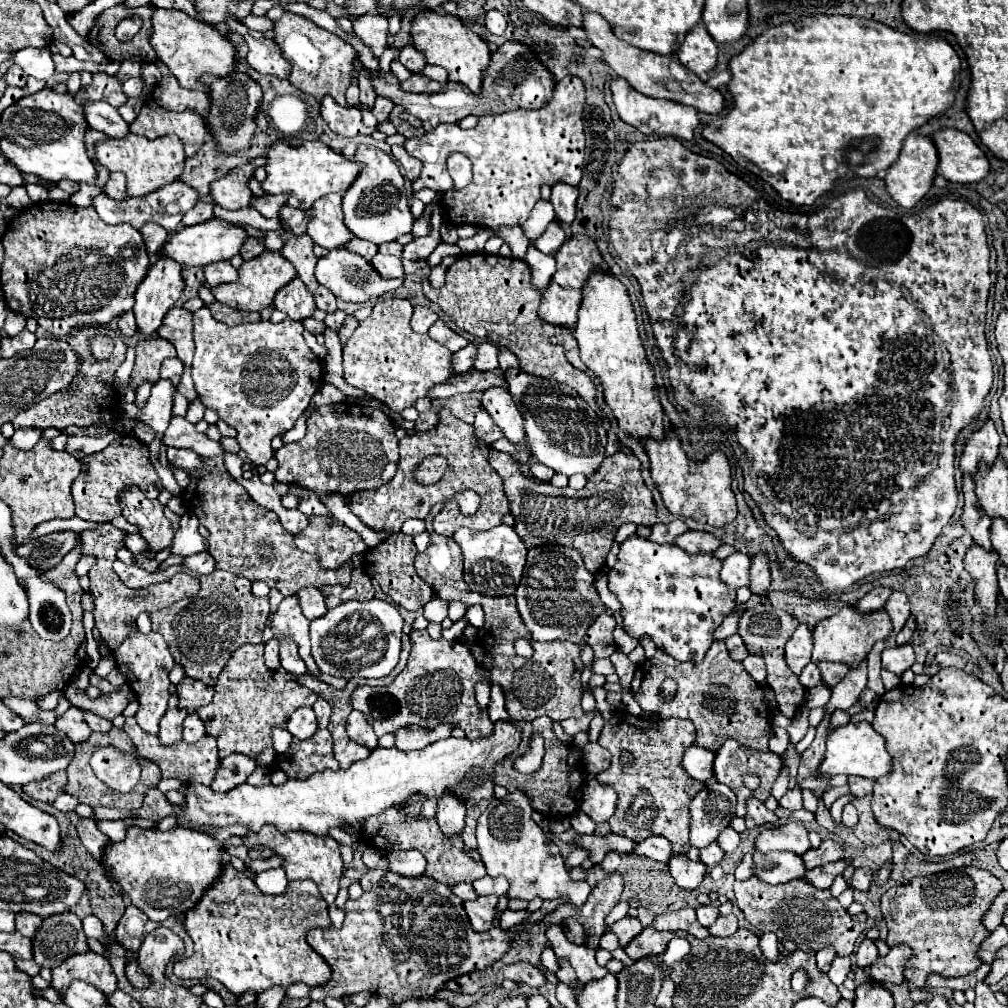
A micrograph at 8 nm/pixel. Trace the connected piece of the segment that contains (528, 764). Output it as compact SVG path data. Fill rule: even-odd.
M534 735L532 741L530 741L530 749L514 761L514 767L520 773L532 773L540 767L542 757L544 757L544 741L542 741L542 737Z

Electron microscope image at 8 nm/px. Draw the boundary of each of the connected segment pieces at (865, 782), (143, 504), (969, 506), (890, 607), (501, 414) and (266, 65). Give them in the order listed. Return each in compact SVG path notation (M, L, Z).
M848 777L848 783L850 783L852 795L856 795L856 797L870 795L872 787L874 787L874 779L862 779L862 777Z
M130 487L122 493L120 507L126 521L140 527L140 535L150 543L152 551L158 553L160 549L172 545L172 523L166 519L164 505L158 499L146 499L142 491Z
M964 475L964 485L962 485L962 493L964 493L962 523L964 523L966 531L974 537L974 541L990 551L992 549L992 545L990 545L992 519L986 515L986 511L982 511L982 507L978 507L978 497L976 497L974 489L976 489L974 479Z
M894 591L886 603L886 611L892 619L892 625L894 625L894 631L890 635L898 635L900 629L906 625L908 617L910 617L910 601L908 601L908 595L904 591Z
M492 387L484 391L482 407L486 407L486 411L494 417L494 423L502 429L504 437L514 445L522 445L532 461L532 451L530 445L526 443L526 433L524 433L524 415L520 413L512 395L502 387Z
M228 15L226 21L230 31L236 31L240 33L246 43L248 43L248 63L260 71L260 73L270 73L270 75L276 75L276 77L288 77L290 73L290 63L284 59L278 43L274 43L274 39L268 39L264 37L264 33L260 31L252 31L248 29L240 19L234 19L234 15Z

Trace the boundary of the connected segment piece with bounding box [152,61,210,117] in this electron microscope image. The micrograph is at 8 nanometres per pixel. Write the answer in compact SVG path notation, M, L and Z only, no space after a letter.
M156 61L164 81L160 85L154 87L152 91L152 99L156 99L162 107L168 107L172 111L184 111L184 109L192 109L196 113L200 113L202 117L206 117L210 101L208 95L204 91L196 91L196 89L184 89L178 79L174 79L170 75L170 69L166 65L162 65L160 61Z

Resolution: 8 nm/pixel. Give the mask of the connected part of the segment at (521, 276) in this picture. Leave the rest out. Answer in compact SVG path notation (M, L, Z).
M458 255L456 263L448 267L446 271L446 287L444 289L432 289L428 285L428 279L422 279L424 295L442 307L450 319L464 329L466 333L472 333L480 339L490 339L492 343L510 349L518 361L522 371L536 375L536 377L550 377L558 379L560 383L570 385L578 391L582 399L594 407L594 411L600 415L600 407L596 403L596 387L592 379L582 373L580 369L572 367L570 361L564 355L562 345L554 345L552 337L556 335L556 327L550 323L544 323L538 317L538 301L540 293L532 285L532 273L530 267L512 257L500 257L500 255Z

